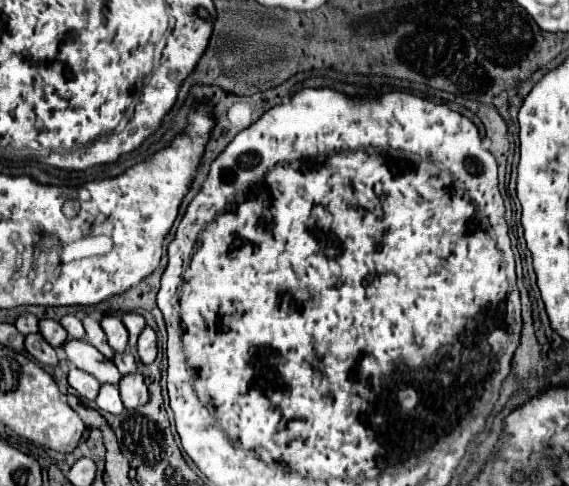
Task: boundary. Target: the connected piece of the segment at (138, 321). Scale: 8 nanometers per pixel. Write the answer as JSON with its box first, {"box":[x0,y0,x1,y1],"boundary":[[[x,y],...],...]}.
{"box":[122,313,146,349],"boundary":[[[122,313],[122,323],[126,325],[126,329],[130,333],[128,345],[130,345],[130,349],[134,349],[136,347],[136,341],[138,341],[138,335],[144,329],[146,321],[144,321],[144,317],[140,313]]]}

